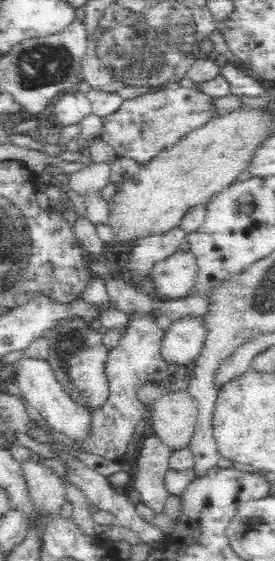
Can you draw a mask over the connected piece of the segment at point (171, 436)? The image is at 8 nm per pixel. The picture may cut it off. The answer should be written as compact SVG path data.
M186 390L169 391L152 405L153 435L171 452L187 449L196 429L198 409Z

